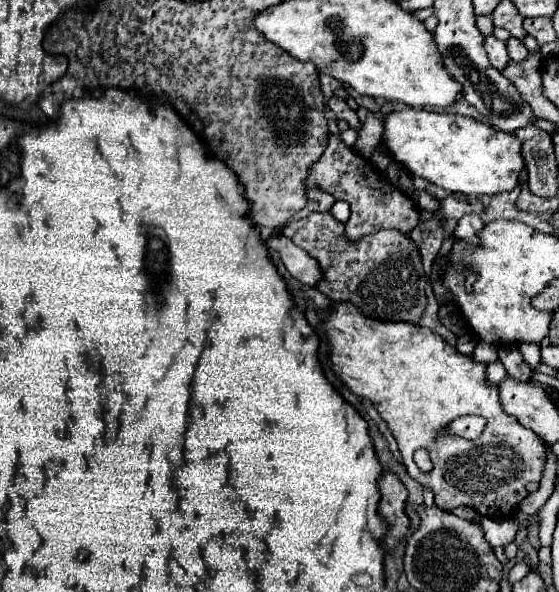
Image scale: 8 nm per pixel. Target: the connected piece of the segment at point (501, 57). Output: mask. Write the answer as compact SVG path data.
M486 36L484 38L484 48L486 48L486 54L492 62L492 66L496 70L502 70L506 64L508 64L508 54L506 54L506 44L494 36Z

